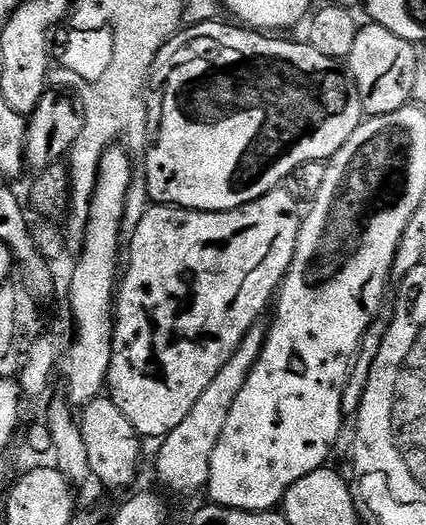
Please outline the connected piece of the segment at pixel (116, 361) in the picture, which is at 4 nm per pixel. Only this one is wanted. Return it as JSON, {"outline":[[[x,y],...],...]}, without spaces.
{"outline":[[[278,186],[273,191],[267,193],[266,196],[260,196],[255,202],[244,204],[241,209],[236,208],[230,212],[191,212],[188,209],[180,209],[172,206],[149,206],[149,209],[141,216],[141,221],[133,228],[133,237],[127,240],[127,256],[129,252],[129,269],[124,269],[123,275],[120,277],[117,290],[115,293],[115,315],[113,318],[113,349],[111,350],[111,362],[109,363],[109,378],[107,381],[107,392],[113,401],[114,407],[124,417],[129,424],[130,429],[138,437],[157,436],[156,438],[164,438],[169,435],[171,430],[175,430],[175,426],[179,426],[179,422],[183,422],[183,418],[187,418],[187,414],[191,414],[191,406],[195,406],[195,402],[199,402],[199,397],[203,395],[203,390],[207,390],[207,386],[211,386],[211,382],[215,382],[215,374],[219,374],[219,370],[223,370],[223,366],[227,366],[229,359],[235,354],[235,350],[245,340],[250,332],[254,331],[257,316],[261,316],[265,312],[265,307],[270,307],[271,301],[275,296],[275,289],[280,285],[281,279],[285,273],[289,271],[289,263],[293,261],[293,252],[297,248],[297,230],[299,227],[299,212],[297,216],[297,200],[289,192],[284,192],[284,187]]]}

